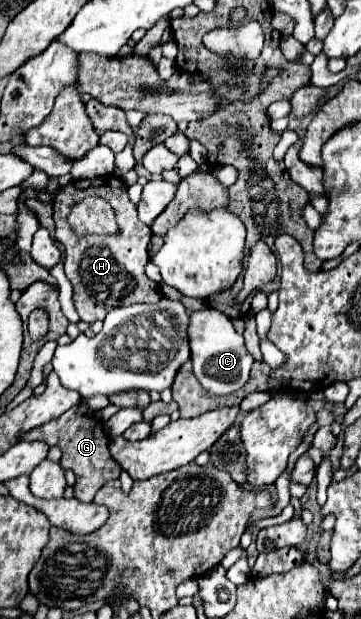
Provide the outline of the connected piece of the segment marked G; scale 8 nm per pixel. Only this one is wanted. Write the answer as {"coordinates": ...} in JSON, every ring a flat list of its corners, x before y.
{"coordinates":[[77,405,71,407,69,411,65,411,59,419,53,419,49,423,45,423,43,427,31,429,21,439,23,441,41,439,47,445,59,445,61,447,61,451,63,451,61,465,63,465,63,469,71,469,75,473,77,483,73,487,73,493,75,493,75,499,79,499,83,503,93,501,93,495,99,491,101,485,105,485,111,479,119,479,121,467,109,455,109,437,105,433,103,423,101,421,97,423,97,419,93,415,89,415,89,413,81,415,77,411]]}

